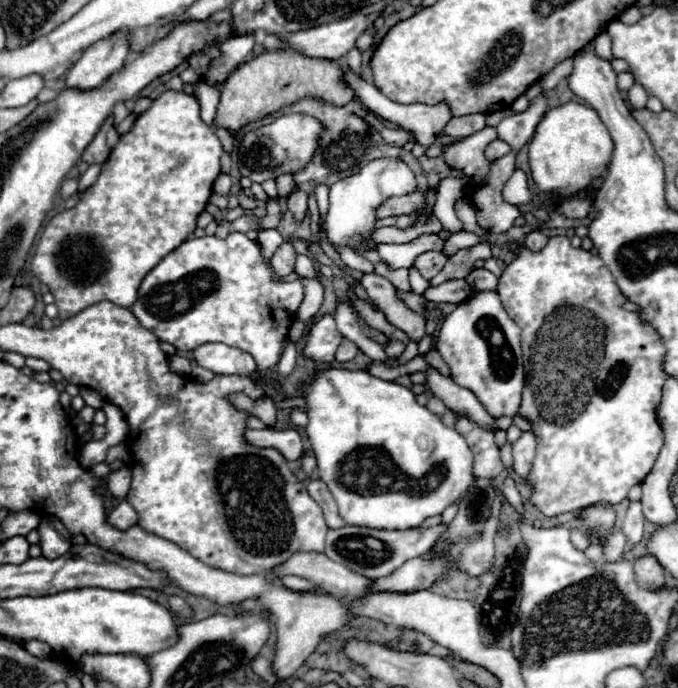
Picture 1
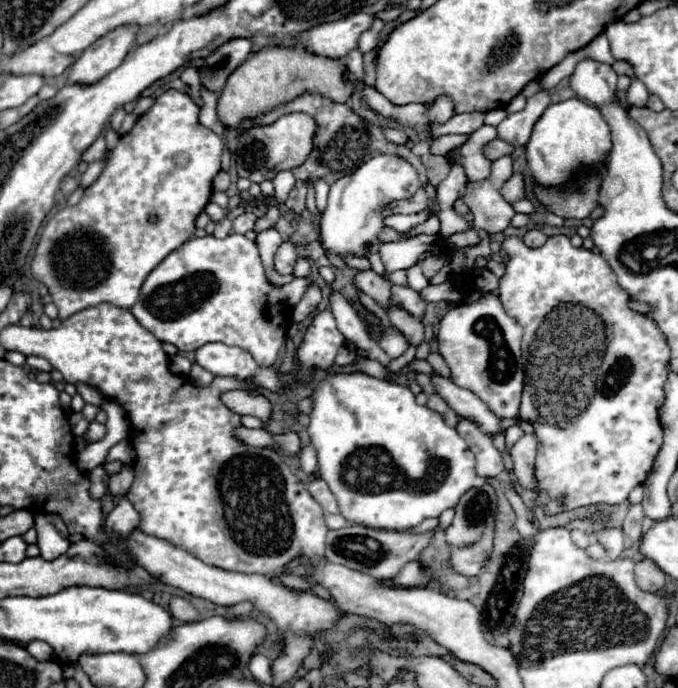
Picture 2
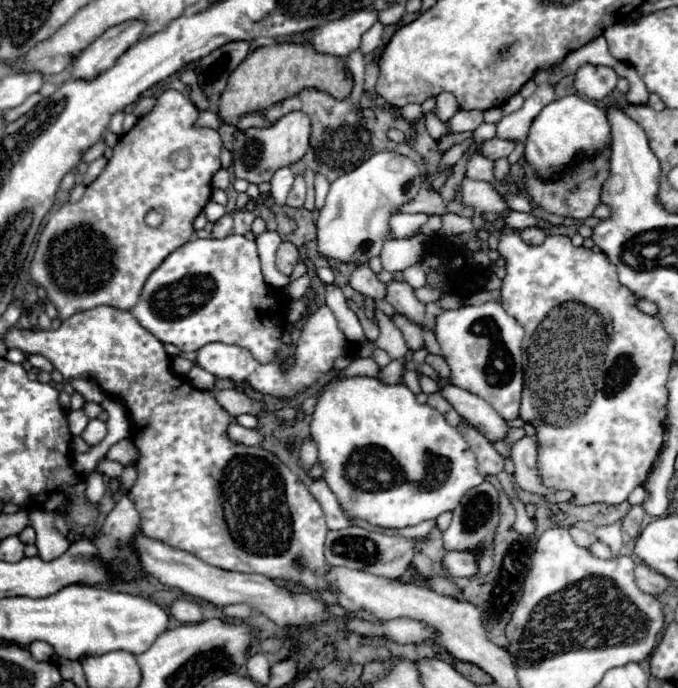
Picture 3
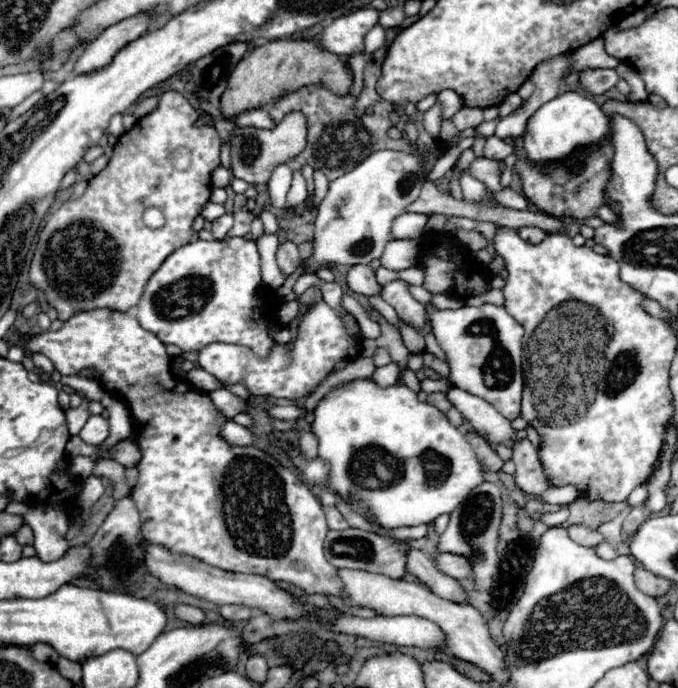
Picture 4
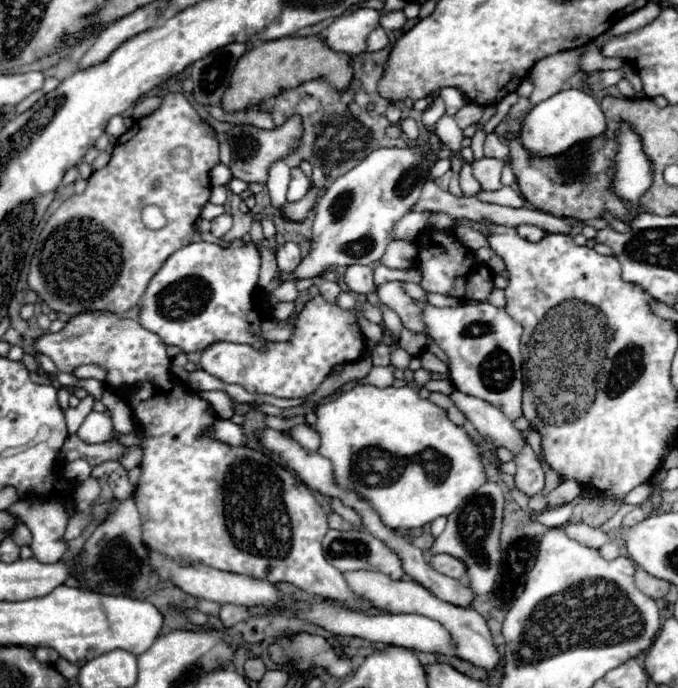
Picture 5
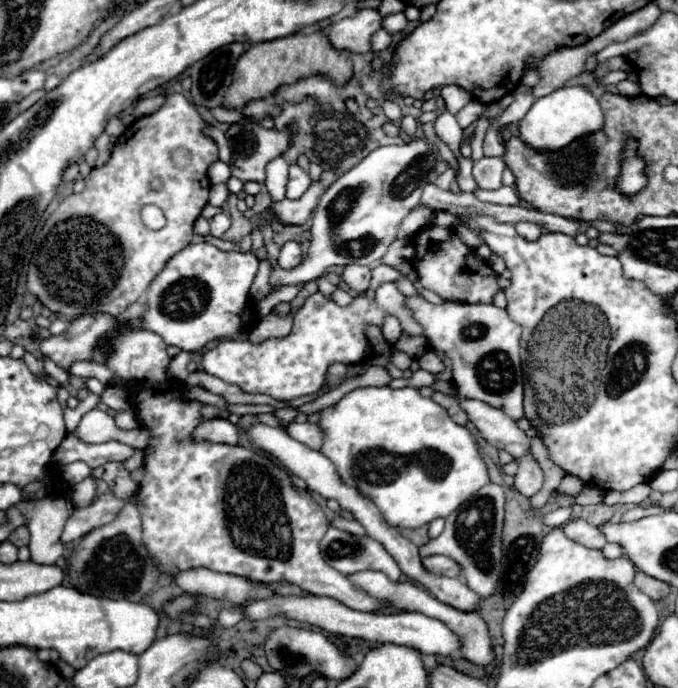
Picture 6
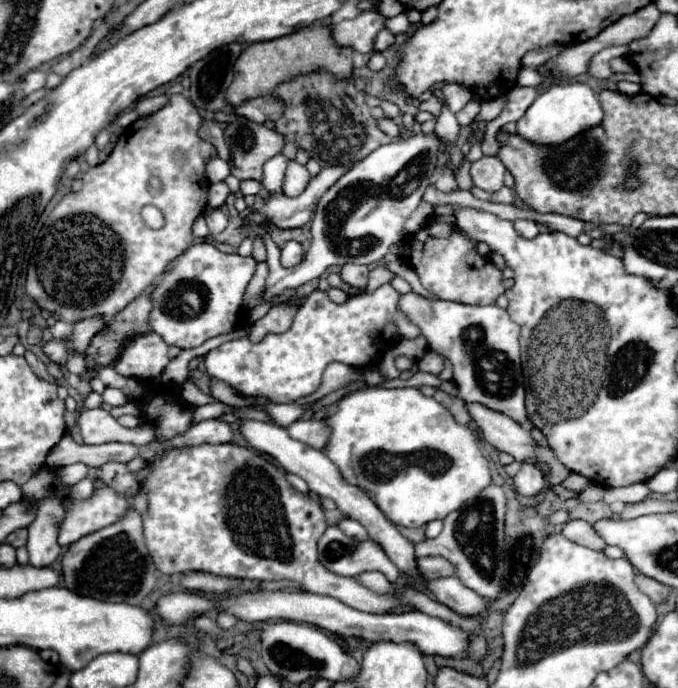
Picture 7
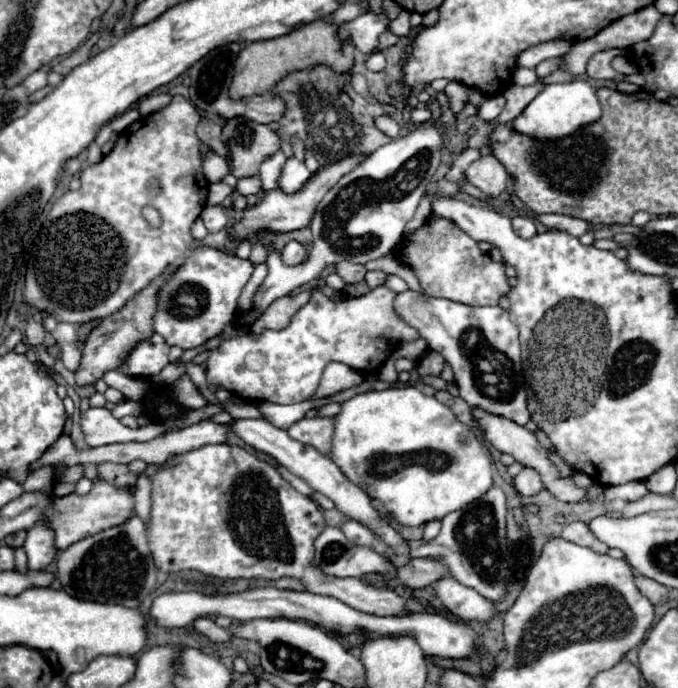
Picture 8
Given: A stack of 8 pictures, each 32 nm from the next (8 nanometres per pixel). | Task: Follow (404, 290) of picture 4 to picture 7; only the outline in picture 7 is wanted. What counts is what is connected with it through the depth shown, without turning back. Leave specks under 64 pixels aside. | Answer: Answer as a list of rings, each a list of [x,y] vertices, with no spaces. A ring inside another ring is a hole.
[[[382,284],[374,294],[358,294],[352,296],[346,304],[334,304],[324,292],[312,292],[306,302],[298,308],[292,328],[286,334],[268,334],[262,342],[254,344],[248,338],[236,338],[236,340],[228,340],[222,346],[218,346],[216,350],[210,350],[204,356],[204,368],[206,374],[212,378],[218,378],[234,388],[238,388],[242,394],[248,396],[266,396],[272,402],[278,404],[292,404],[298,398],[304,398],[308,394],[312,394],[320,382],[322,382],[322,374],[326,370],[326,366],[330,362],[342,362],[348,364],[352,368],[364,368],[370,364],[370,360],[378,360],[380,352],[374,346],[374,336],[372,332],[382,332],[384,324],[388,320],[394,320],[398,324],[400,336],[402,338],[416,338],[420,336],[420,328],[416,324],[410,322],[410,318],[400,310],[398,302],[400,302],[400,292],[392,288],[392,284]]]

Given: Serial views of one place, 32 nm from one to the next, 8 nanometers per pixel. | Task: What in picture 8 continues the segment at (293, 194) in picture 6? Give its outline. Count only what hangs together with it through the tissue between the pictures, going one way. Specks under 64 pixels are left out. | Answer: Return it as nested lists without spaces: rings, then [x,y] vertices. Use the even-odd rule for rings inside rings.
[[[288,158],[280,178],[280,190],[286,194],[296,194],[304,188],[308,178],[310,178],[310,172],[304,166],[304,162],[298,162],[296,158]]]

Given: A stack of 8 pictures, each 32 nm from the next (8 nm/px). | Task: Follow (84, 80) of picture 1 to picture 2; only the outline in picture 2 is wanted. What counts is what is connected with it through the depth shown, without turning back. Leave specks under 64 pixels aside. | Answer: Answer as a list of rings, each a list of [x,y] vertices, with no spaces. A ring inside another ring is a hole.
[[[116,28],[88,46],[68,72],[68,84],[96,84],[116,70],[134,46],[136,28]]]

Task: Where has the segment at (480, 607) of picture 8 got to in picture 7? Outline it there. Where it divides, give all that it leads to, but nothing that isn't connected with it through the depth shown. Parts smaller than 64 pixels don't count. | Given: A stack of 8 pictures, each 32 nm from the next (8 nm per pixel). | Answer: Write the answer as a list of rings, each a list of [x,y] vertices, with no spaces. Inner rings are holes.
[[[456,576],[452,578],[430,578],[426,588],[436,596],[438,602],[446,604],[458,614],[464,616],[482,616],[486,612],[486,600],[464,586]]]

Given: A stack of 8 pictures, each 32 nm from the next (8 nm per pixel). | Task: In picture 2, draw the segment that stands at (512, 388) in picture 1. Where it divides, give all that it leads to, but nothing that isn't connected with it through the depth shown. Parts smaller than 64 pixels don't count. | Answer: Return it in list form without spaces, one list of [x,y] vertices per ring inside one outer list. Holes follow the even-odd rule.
[[[488,292],[486,296],[478,298],[476,302],[464,302],[464,304],[458,304],[456,308],[452,308],[450,312],[446,312],[440,318],[436,342],[438,342],[442,358],[446,360],[446,364],[452,370],[450,378],[454,384],[474,392],[498,418],[516,418],[518,416],[520,394],[522,394],[522,386],[524,386],[524,368],[522,368],[522,350],[520,350],[522,328],[516,324],[516,320],[512,320],[504,312],[500,298],[496,294]]]

